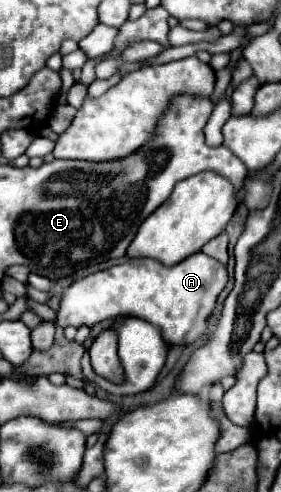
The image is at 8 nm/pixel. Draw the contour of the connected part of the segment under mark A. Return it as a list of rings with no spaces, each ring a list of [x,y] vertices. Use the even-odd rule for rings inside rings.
[[[196,252],[176,266],[164,266],[150,258],[132,258],[124,264],[88,274],[74,284],[70,284],[60,298],[60,308],[56,312],[56,324],[66,326],[88,326],[90,330],[106,320],[122,314],[132,314],[136,318],[148,320],[158,326],[162,338],[168,346],[192,344],[206,334],[208,318],[216,306],[218,294],[228,282],[226,266],[212,260],[204,252]],[[64,318],[84,318],[84,320],[64,320]]]

